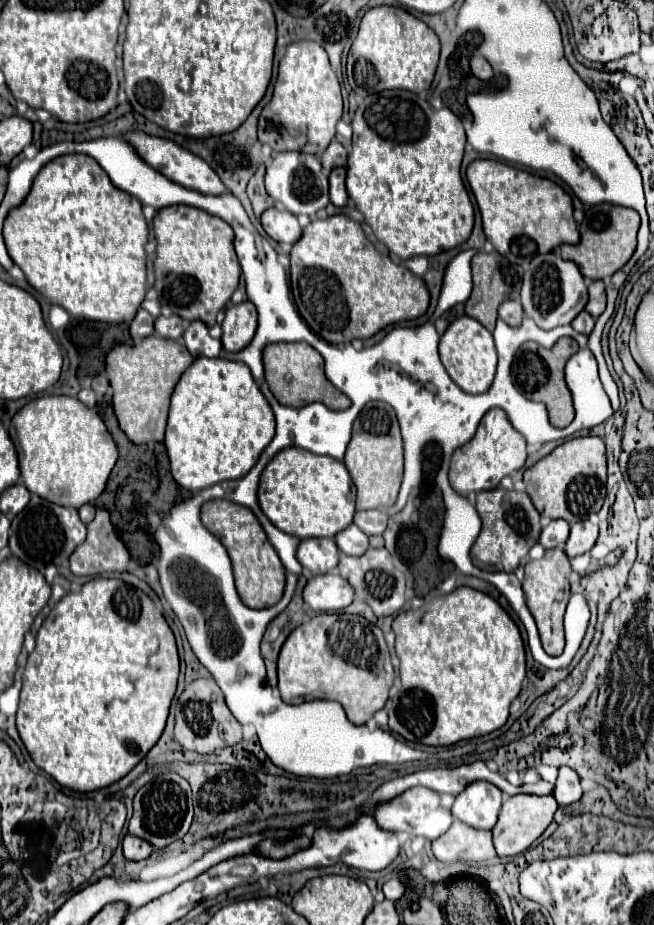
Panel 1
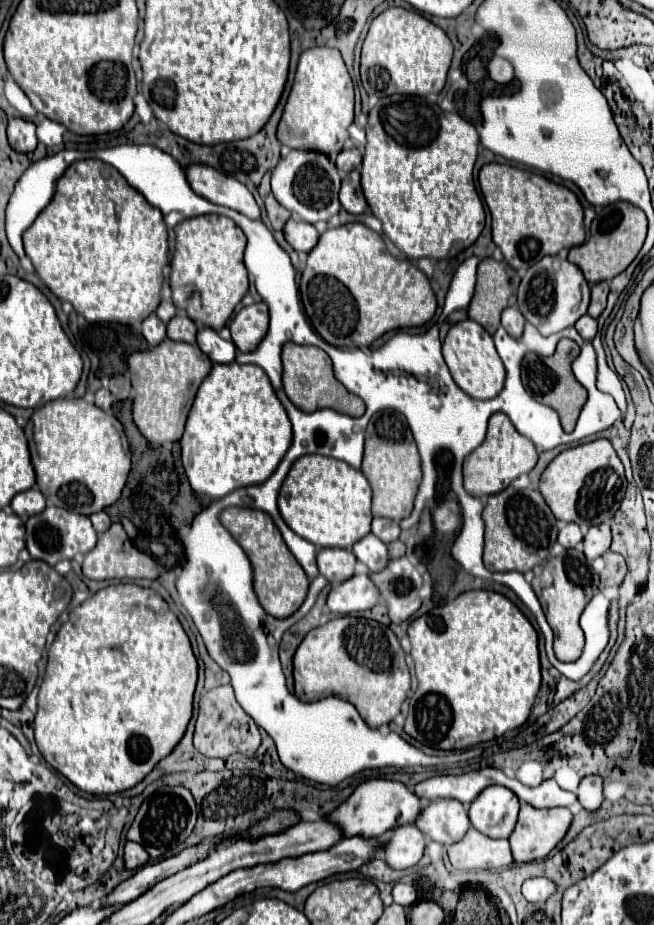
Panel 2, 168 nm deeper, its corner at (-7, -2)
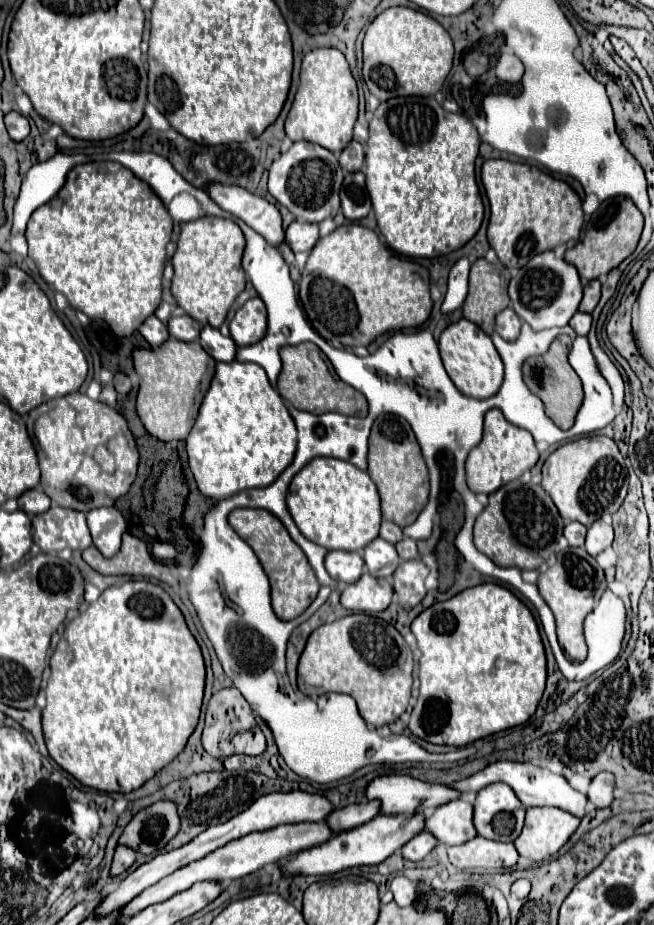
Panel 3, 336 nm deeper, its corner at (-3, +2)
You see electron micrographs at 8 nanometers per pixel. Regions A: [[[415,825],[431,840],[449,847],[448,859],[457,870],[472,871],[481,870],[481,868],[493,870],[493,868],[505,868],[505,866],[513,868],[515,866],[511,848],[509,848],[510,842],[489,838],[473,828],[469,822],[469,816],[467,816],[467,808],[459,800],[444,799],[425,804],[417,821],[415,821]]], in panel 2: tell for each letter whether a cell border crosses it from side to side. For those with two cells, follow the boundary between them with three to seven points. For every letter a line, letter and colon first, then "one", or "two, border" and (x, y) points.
A: two, border (471, 827), (459, 840), (449, 847)

